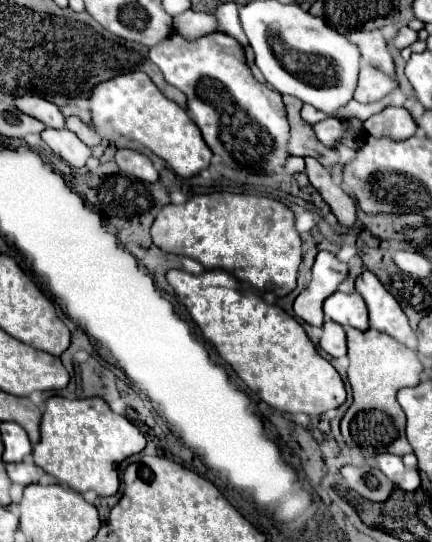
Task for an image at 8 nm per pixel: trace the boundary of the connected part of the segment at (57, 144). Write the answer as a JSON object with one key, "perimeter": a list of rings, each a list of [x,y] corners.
{"perimeter":[[[44,129],[42,139],[48,143],[48,147],[60,155],[68,165],[72,167],[84,167],[88,157],[92,155],[90,147],[84,145],[76,133],[68,129]]]}

